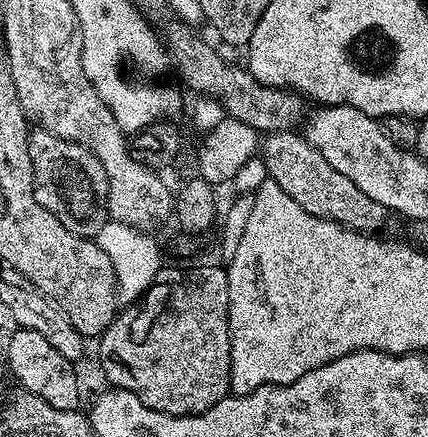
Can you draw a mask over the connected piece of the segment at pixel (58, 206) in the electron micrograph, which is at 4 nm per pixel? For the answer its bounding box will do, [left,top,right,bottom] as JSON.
[29,129,109,237]

